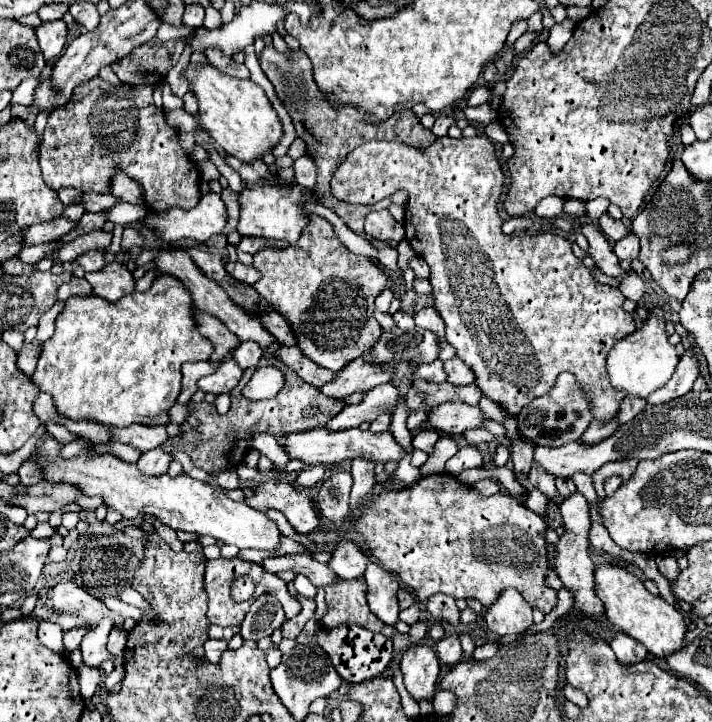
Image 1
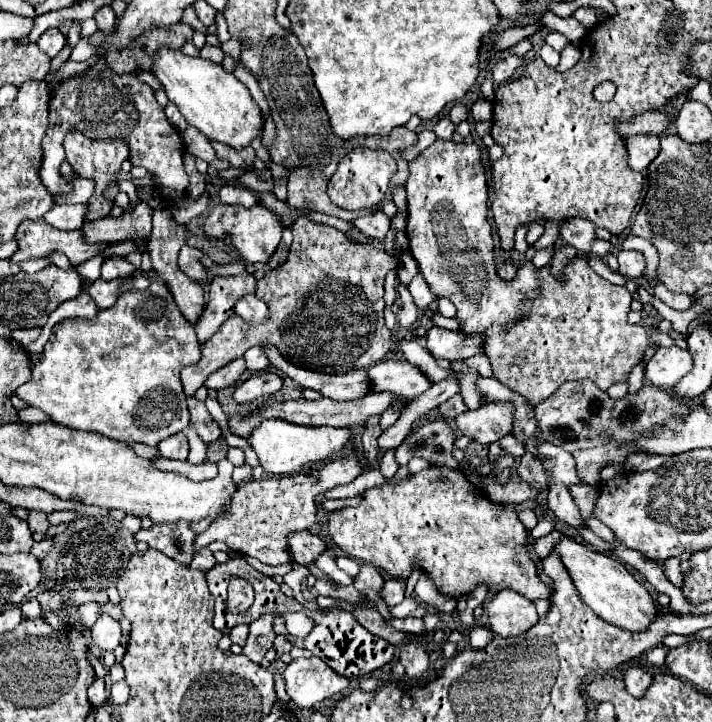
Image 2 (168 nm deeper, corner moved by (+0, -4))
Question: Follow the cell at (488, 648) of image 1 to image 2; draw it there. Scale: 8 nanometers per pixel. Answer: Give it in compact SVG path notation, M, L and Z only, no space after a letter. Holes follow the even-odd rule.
M477 623L473 625L473 629L469 632L470 644L473 649L481 650L493 639L493 633L486 627L489 626Z

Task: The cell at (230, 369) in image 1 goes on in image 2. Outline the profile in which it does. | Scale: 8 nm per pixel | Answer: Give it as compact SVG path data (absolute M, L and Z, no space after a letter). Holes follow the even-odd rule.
M239 357L239 359L231 361L229 365L221 367L219 371L211 373L209 379L205 381L205 387L207 389L215 389L215 391L225 389L225 387L233 387L239 381L239 377L241 377L243 371L245 371L245 359Z

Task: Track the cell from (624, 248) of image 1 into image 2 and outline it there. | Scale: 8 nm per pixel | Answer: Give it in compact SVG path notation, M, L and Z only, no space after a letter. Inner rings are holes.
M619 251L617 259L619 259L619 273L629 279L641 277L647 265L645 255L639 251Z

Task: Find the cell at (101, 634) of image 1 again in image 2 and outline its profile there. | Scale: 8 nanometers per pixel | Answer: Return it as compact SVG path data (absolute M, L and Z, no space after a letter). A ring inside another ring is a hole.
M101 615L91 627L91 641L99 651L113 651L119 645L121 627L109 615Z

